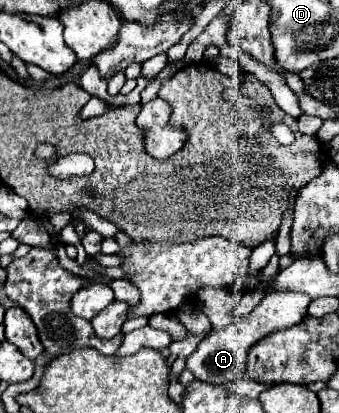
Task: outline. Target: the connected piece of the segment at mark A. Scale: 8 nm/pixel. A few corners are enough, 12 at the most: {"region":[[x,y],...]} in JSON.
{"region":[[266,293],[252,313],[210,331],[186,367],[226,385],[246,373],[248,349],[298,325],[310,299]]}

